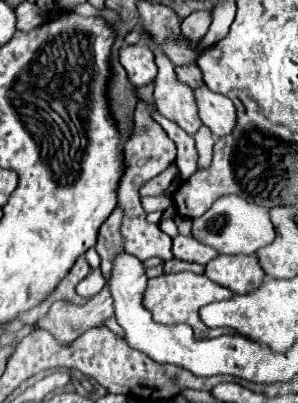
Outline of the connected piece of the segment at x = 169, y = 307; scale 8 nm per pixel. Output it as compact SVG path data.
M177 272L177 274L161 274L157 278L149 278L143 304L153 314L155 322L163 322L163 324L185 322L193 328L197 338L213 338L213 336L221 336L221 334L233 334L233 330L231 328L209 328L209 326L205 326L199 318L199 308L205 304L211 304L215 300L223 300L223 298L231 298L231 296L233 296L233 292L229 288L215 284L205 274L199 276L193 272Z

